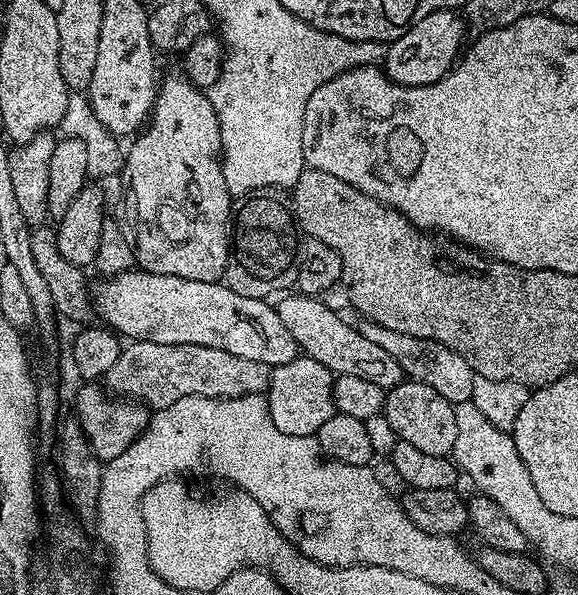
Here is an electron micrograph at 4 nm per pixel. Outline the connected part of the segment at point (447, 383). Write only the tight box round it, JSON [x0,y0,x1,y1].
[358,320,476,404]

